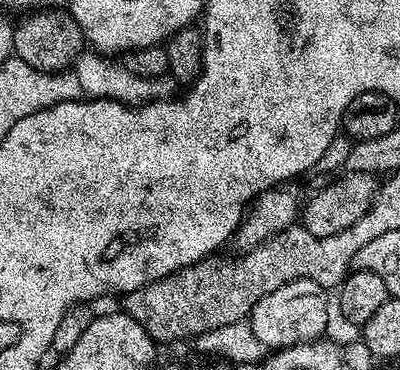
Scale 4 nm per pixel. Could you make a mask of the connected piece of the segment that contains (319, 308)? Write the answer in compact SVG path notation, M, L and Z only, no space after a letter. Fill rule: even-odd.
M291 280L278 286L253 306L250 321L254 334L270 350L321 339L318 326L330 326L328 296L325 288L313 280Z

